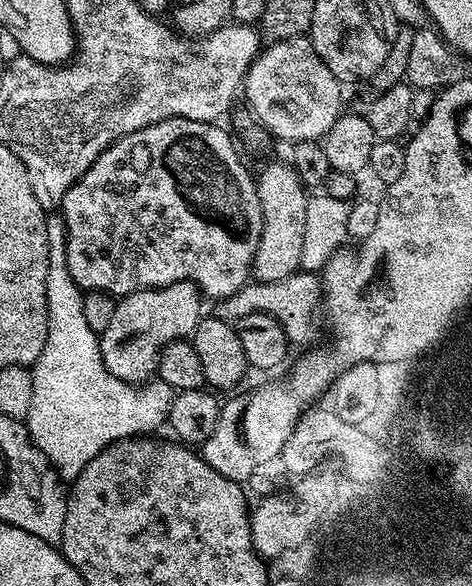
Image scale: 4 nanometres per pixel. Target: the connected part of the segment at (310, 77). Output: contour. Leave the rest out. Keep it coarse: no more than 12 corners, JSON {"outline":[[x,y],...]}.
{"outline":[[308,35],[262,47],[243,100],[270,137],[320,141],[342,81]]}

